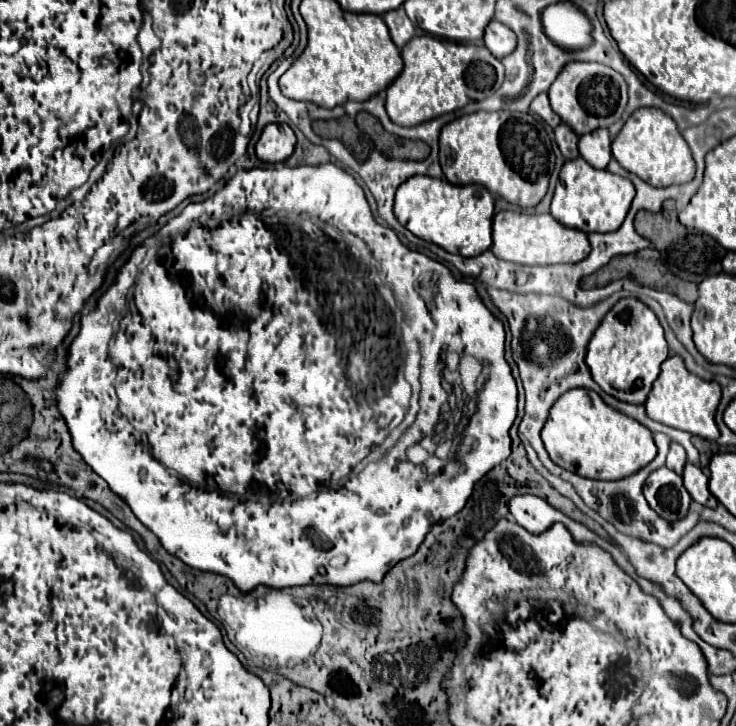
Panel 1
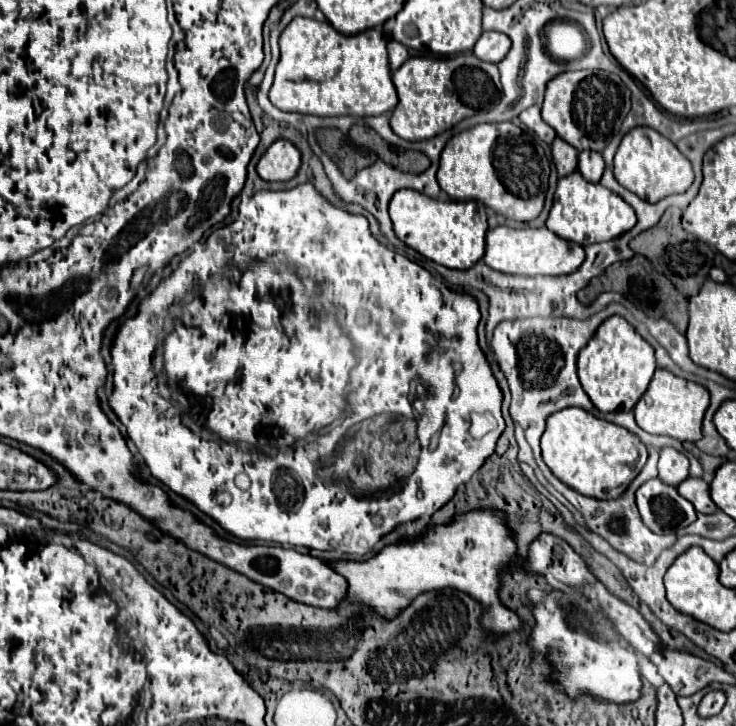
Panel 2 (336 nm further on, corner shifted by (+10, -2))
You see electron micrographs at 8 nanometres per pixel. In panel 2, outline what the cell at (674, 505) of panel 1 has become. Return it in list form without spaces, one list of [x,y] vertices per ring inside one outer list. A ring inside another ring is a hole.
[[[650,479],[636,491],[636,505],[644,525],[654,533],[676,533],[696,519],[696,509],[676,487]]]

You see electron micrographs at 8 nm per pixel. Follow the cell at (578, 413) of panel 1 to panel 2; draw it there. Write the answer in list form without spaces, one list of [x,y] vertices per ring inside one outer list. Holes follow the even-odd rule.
[[[568,407],[558,413],[552,413],[546,419],[546,431],[542,435],[542,457],[544,457],[544,463],[550,467],[550,471],[560,481],[566,481],[568,487],[576,489],[578,493],[584,493],[588,497],[598,497],[598,499],[600,497],[614,499],[622,491],[626,491],[632,479],[640,473],[640,469],[648,459],[648,451],[646,451],[646,445],[628,429],[622,429],[620,425],[598,419],[580,407]]]

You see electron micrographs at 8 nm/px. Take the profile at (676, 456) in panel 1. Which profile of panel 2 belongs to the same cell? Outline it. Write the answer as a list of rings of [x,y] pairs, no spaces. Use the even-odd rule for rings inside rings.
[[[672,447],[660,449],[660,461],[658,461],[658,477],[664,483],[678,485],[682,479],[688,477],[688,459],[678,453]]]

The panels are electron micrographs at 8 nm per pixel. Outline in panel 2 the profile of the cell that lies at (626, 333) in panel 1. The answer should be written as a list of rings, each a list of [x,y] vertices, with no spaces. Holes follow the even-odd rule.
[[[620,315],[608,317],[586,343],[578,355],[578,377],[580,383],[600,411],[630,411],[638,399],[648,389],[648,383],[654,375],[656,359],[654,349],[644,341],[636,329]]]

